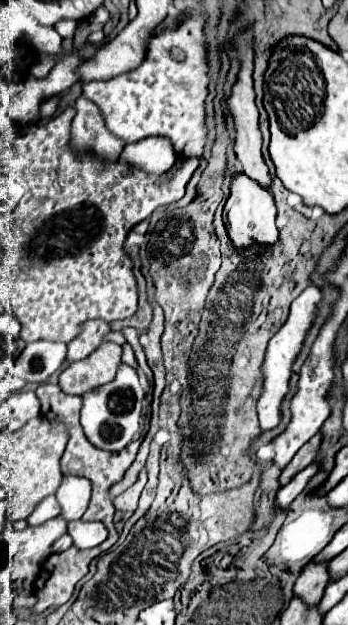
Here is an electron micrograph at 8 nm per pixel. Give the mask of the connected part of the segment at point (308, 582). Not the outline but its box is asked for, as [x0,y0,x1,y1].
[295,562,329,604]

